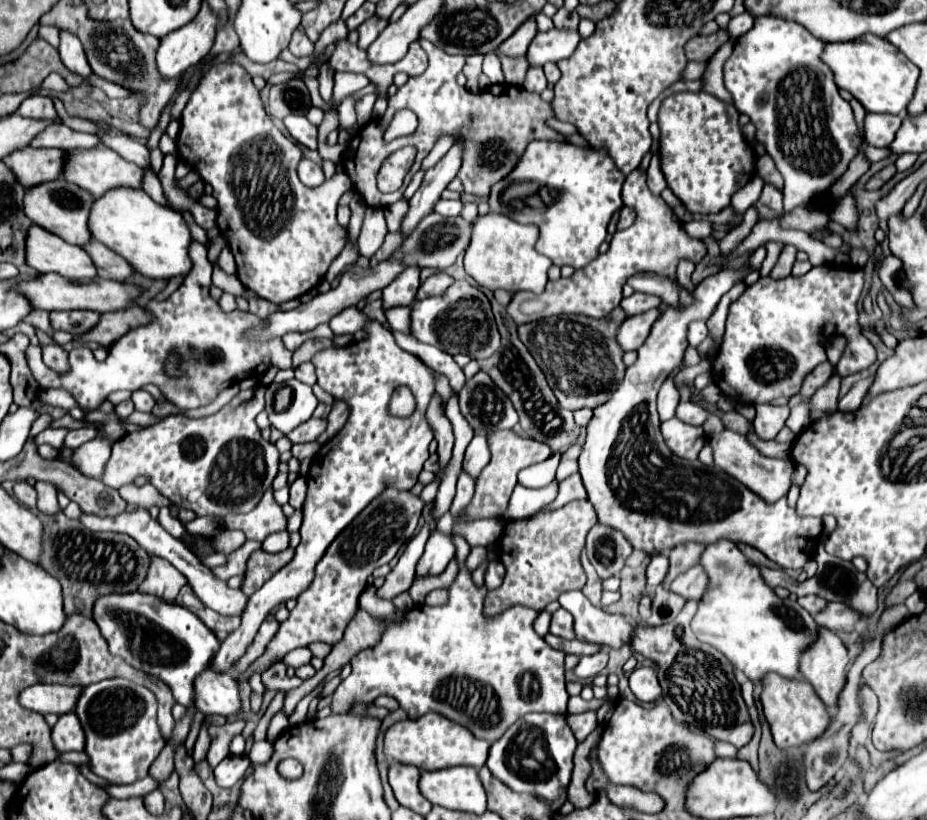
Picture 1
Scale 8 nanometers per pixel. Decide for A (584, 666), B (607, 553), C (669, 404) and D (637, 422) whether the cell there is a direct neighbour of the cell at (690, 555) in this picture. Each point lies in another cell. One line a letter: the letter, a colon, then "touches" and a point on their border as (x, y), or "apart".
A: apart
B: apart
C: apart
D: touches (686, 542)

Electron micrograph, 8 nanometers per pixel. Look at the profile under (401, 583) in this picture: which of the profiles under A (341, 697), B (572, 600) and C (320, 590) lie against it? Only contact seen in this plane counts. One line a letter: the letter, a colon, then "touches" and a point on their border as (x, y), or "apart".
A: touches (381, 598)
B: apart
C: touches (409, 540)

